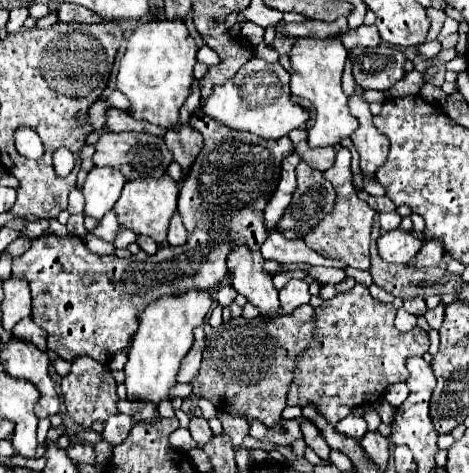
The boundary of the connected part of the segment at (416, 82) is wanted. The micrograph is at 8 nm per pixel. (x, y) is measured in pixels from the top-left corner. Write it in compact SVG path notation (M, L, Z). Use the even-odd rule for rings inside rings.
M411 70L409 74L405 74L405 78L401 78L401 82L397 82L395 86L391 86L389 94L391 96L409 96L409 94L419 94L421 86L425 84L423 74L417 70Z

